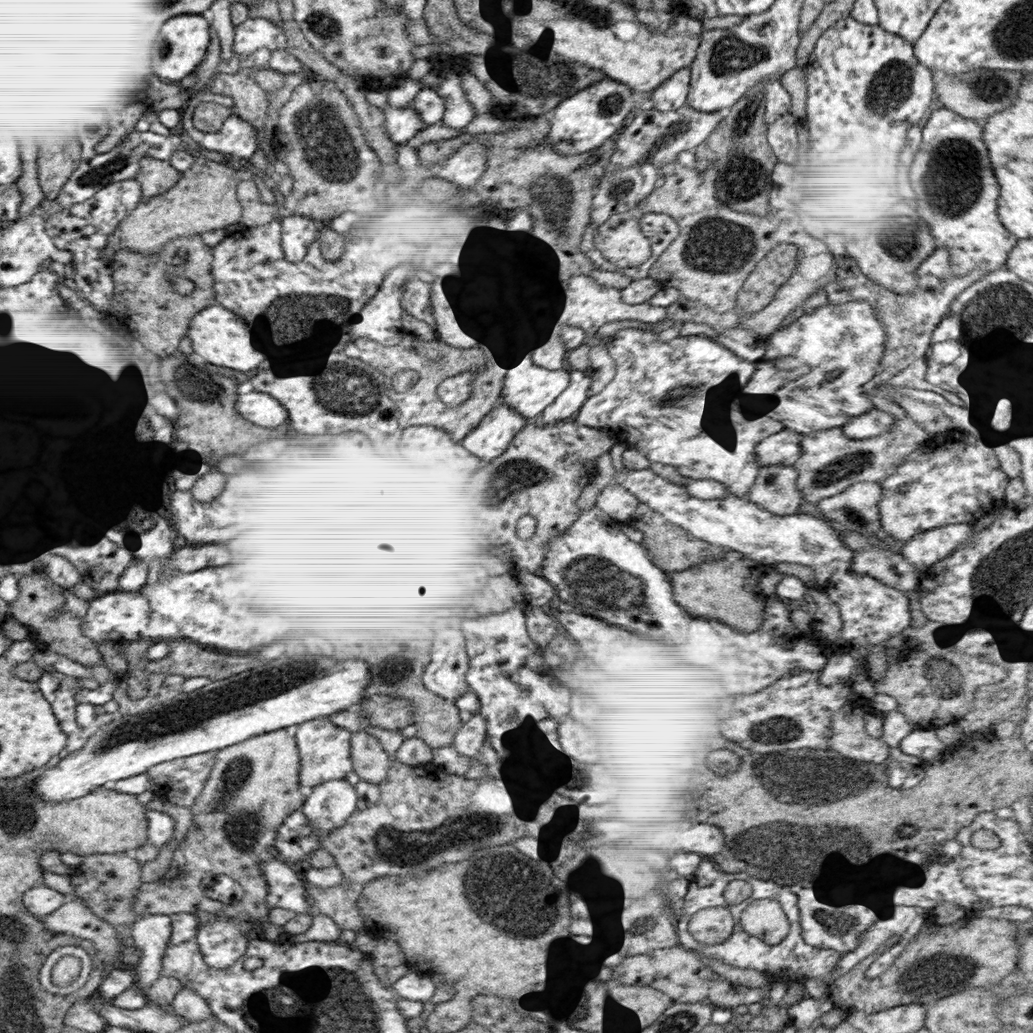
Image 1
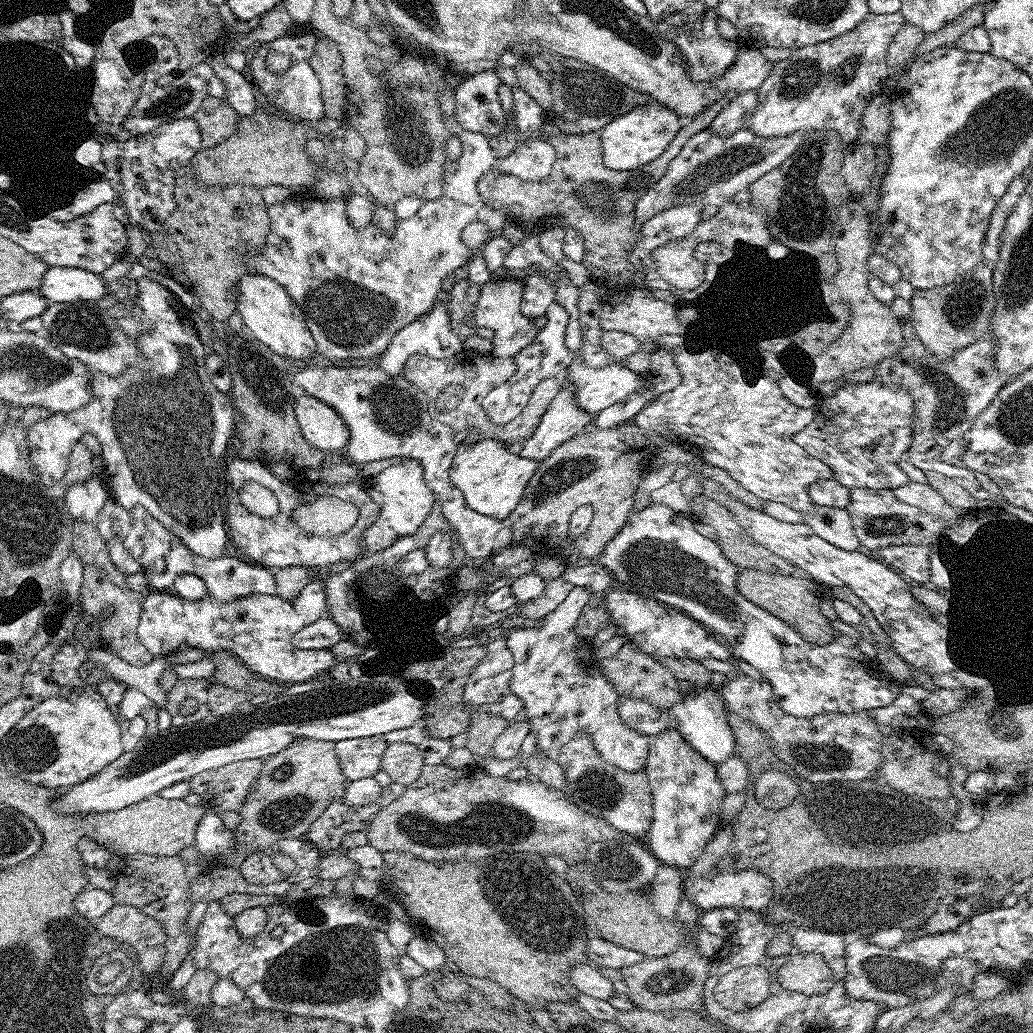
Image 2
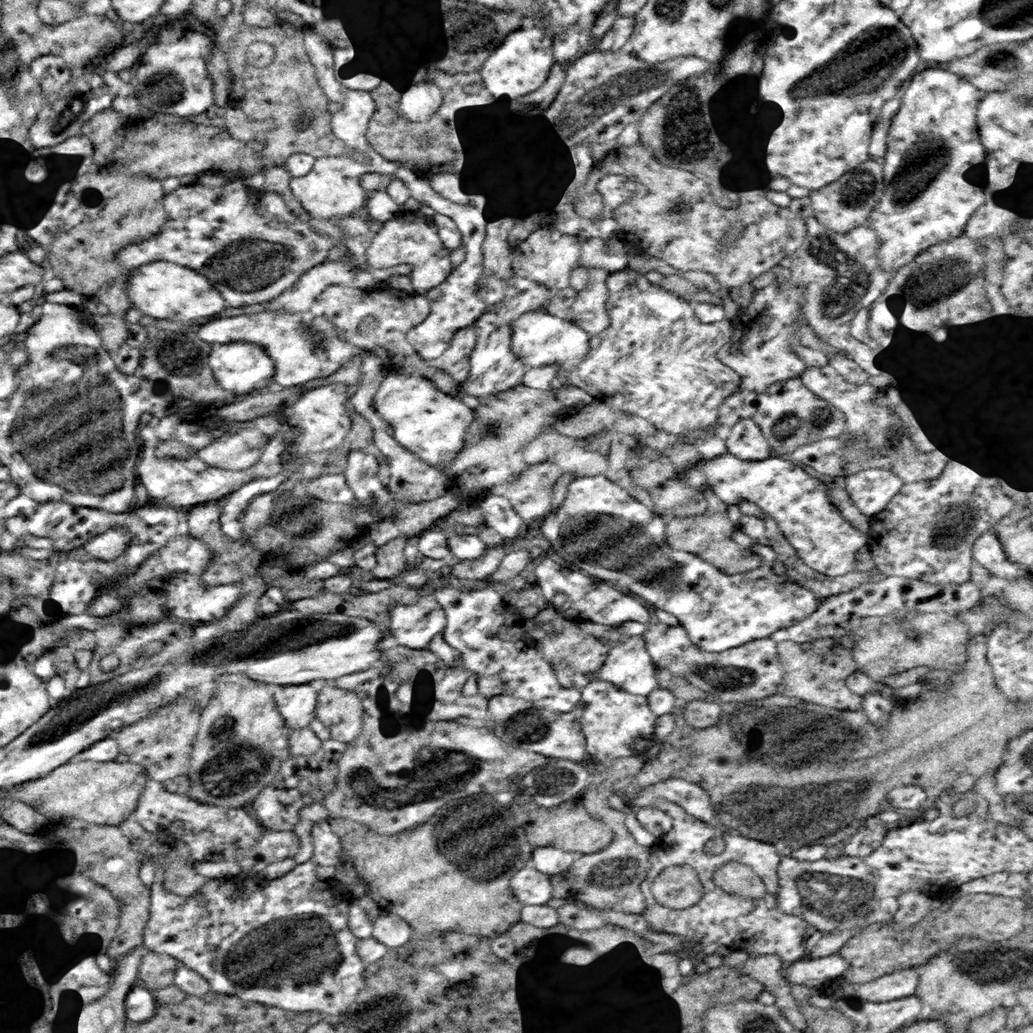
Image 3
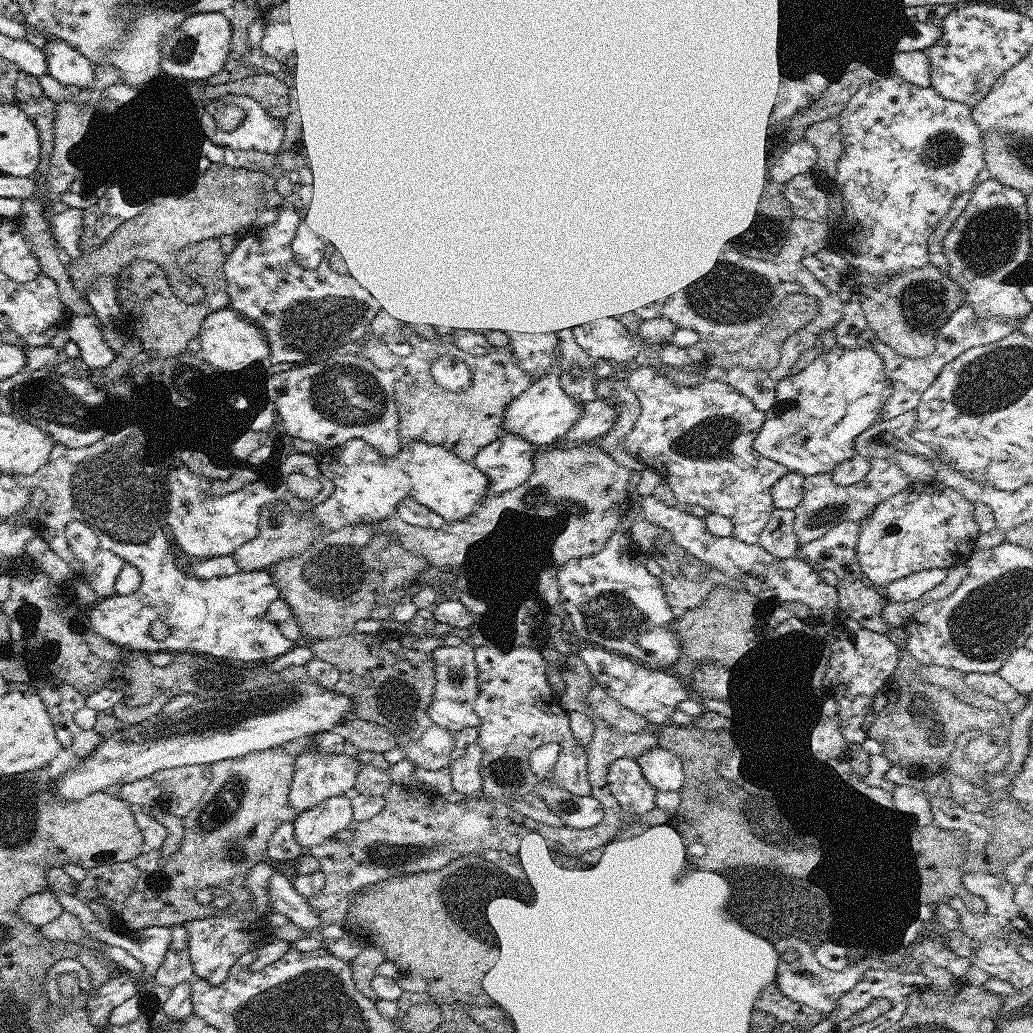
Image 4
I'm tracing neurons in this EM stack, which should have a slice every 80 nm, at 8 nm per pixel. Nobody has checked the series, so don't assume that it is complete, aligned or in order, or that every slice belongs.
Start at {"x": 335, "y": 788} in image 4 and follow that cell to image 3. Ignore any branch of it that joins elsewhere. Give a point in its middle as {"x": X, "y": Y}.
{"x": 297, "y": 705}

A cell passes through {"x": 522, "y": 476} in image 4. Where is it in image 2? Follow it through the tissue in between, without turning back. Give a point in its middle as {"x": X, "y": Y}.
{"x": 560, "y": 423}

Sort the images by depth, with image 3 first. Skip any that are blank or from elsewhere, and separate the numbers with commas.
3, 2, 1, 4

